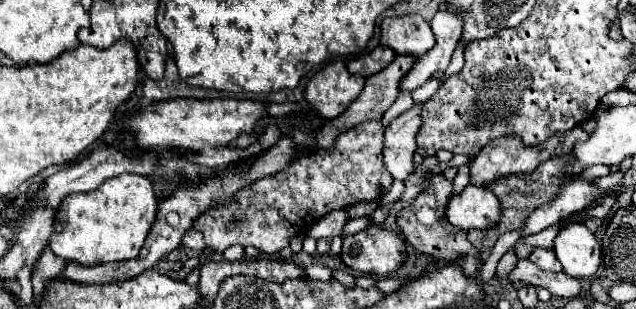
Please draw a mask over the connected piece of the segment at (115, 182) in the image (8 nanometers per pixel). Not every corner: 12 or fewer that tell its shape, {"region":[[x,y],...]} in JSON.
{"region":[[122,174],[70,194],[56,256],[94,266],[138,256],[152,182]]}

